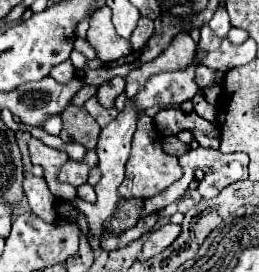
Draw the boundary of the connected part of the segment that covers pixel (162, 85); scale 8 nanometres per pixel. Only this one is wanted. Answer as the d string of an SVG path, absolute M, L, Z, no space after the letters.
M198 50L194 54L194 60L186 68L154 74L144 84L144 88L130 98L130 102L134 102L136 116L140 116L144 110L148 110L154 104L166 106L166 104L182 104L186 100L192 100L200 90L198 84L194 82L194 72L200 66L204 54L206 50Z

